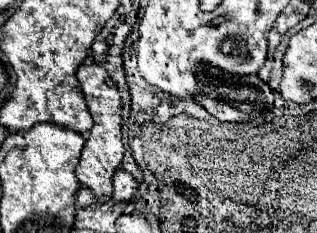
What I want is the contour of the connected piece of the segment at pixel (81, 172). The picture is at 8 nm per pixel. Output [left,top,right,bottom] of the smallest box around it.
[76,64,124,202]

